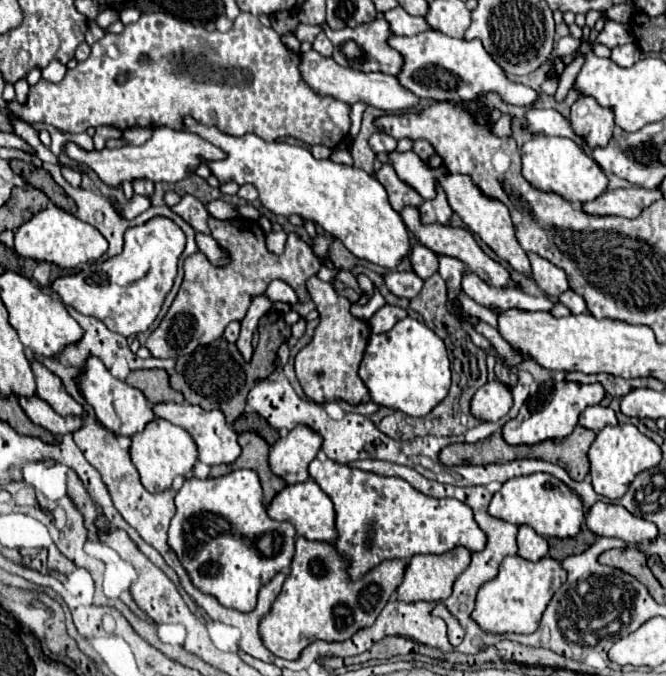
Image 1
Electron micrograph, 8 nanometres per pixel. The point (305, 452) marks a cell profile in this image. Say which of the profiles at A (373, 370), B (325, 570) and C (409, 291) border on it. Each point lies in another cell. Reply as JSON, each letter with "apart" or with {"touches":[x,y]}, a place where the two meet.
{"A":"apart","B":"apart","C":"apart"}

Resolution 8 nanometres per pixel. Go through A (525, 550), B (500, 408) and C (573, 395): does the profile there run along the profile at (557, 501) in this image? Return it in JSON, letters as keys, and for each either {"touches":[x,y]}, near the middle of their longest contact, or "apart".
{"A":{"touches":[533,529]},"B":"apart","C":"apart"}

